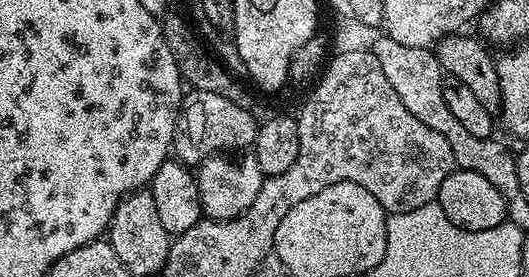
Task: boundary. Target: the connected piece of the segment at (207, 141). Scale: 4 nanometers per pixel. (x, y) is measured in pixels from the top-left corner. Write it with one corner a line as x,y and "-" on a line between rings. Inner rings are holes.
192,89
185,92
180,102
180,117
176,120
176,130
172,140
172,153
175,160
189,167
199,167
201,163
211,157
224,155
229,151
244,151
255,146
258,121
257,118
252,118
252,115
254,115
252,109
238,107
230,99
222,95
214,95
214,91

